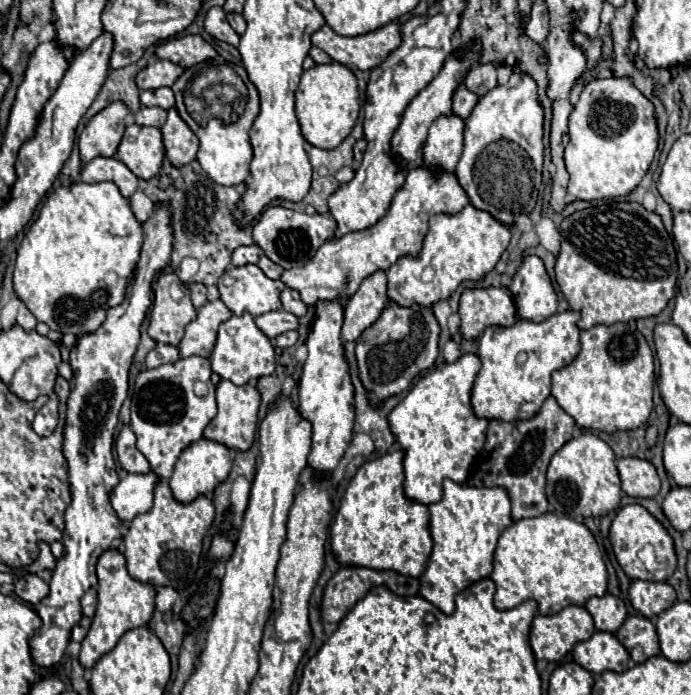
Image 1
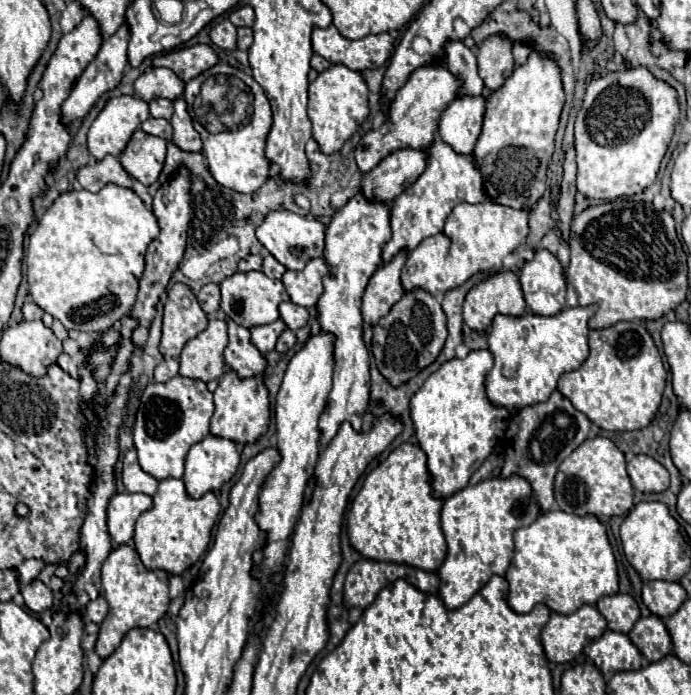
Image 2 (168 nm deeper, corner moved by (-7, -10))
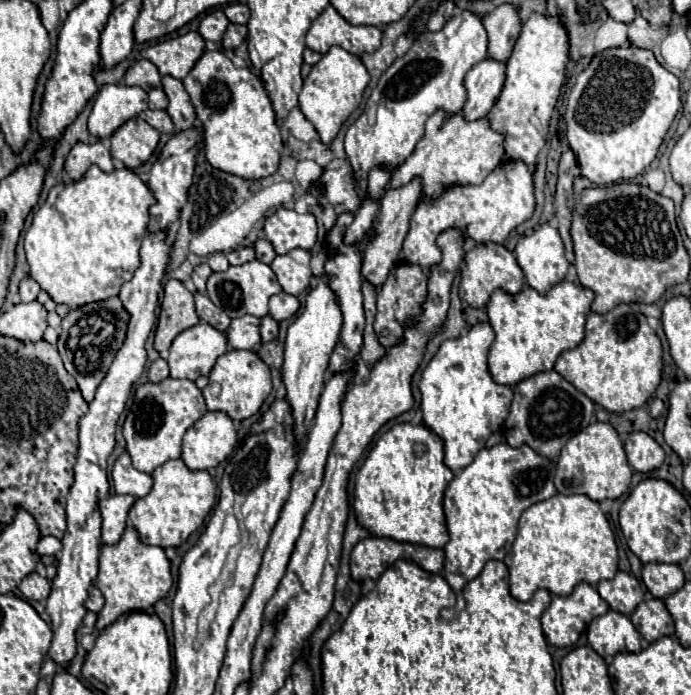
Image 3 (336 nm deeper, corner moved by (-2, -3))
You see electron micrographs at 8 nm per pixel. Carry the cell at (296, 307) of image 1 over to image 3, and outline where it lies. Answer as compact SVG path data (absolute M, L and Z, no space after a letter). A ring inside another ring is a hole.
M278 293L270 299L270 315L276 321L284 321L296 315L296 311L300 309L300 301L294 295L288 293Z

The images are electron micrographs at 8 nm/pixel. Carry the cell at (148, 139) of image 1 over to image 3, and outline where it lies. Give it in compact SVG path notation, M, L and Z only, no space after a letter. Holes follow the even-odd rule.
M134 117L110 137L110 153L128 169L136 169L152 157L154 149L158 147L158 139L160 133L154 131L154 127L140 117Z

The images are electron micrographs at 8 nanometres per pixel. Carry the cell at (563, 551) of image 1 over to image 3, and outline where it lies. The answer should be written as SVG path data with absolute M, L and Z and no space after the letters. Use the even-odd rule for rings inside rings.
M554 495L522 513L516 541L504 563L508 565L510 595L514 599L530 601L536 589L568 597L580 583L596 585L602 579L614 579L618 573L618 549L596 501L586 495Z

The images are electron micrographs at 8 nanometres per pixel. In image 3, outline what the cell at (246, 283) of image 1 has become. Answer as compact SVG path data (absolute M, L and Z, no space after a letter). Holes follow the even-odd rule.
M250 261L238 267L228 267L224 273L212 273L208 279L208 297L210 301L224 309L230 319L242 317L242 315L254 315L254 317L264 317L268 313L268 299L276 293L280 293L282 287L274 275L274 271L260 263L260 261Z

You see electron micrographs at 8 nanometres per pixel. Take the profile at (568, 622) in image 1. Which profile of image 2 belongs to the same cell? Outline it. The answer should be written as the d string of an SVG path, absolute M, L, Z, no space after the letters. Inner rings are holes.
M581 606L573 614L551 614L541 632L545 654L551 662L569 662L577 658L587 642L593 642L607 630L607 620L595 606Z

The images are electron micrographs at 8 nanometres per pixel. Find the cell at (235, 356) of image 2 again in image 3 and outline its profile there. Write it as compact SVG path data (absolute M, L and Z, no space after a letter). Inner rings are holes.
M194 293L194 301L196 301L196 311L202 321L210 323L218 331L224 331L230 327L230 317L220 307L214 307L214 303L210 303L210 299L206 295Z

